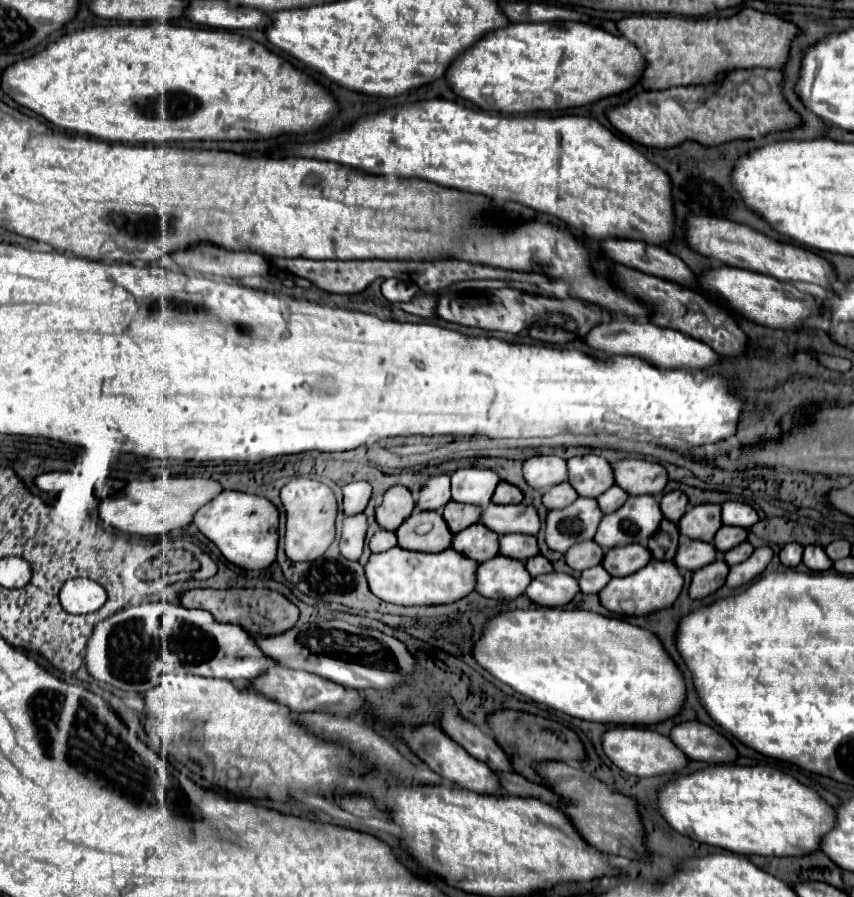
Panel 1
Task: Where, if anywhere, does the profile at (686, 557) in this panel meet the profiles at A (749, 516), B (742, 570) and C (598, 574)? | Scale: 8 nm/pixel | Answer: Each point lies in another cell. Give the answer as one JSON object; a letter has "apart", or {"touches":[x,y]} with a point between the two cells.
{"A":"apart","B":"apart","C":"apart"}

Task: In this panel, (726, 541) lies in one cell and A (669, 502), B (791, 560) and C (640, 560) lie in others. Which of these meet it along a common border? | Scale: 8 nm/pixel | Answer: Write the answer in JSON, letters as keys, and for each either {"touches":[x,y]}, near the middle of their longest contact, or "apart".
{"A":"apart","B":"apart","C":"apart"}

